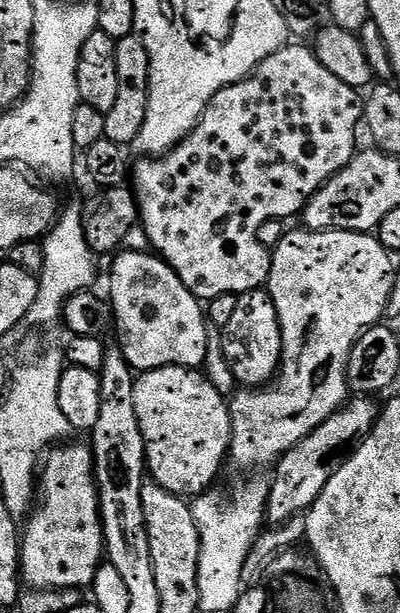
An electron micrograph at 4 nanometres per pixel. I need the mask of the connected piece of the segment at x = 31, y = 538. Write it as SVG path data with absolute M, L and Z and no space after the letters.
M60 444L46 454L37 481L37 504L26 518L21 533L21 577L35 591L86 590L94 583L96 569L105 561L103 524L99 518L99 488L95 485L93 455L86 444L71 444Z

